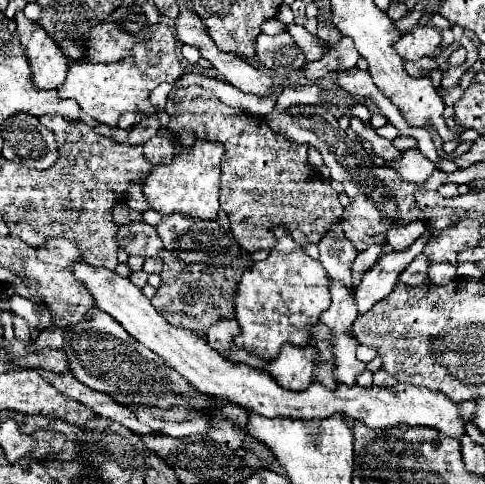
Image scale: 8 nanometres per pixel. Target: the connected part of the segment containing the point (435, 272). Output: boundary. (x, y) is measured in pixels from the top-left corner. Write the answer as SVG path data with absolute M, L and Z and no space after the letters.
M430 264L430 268L428 268L428 280L432 282L432 284L448 284L450 280L454 280L456 278L456 266L452 266L452 264Z

